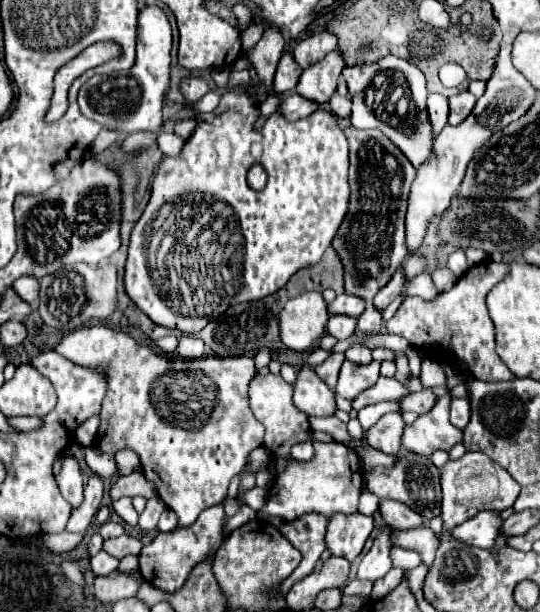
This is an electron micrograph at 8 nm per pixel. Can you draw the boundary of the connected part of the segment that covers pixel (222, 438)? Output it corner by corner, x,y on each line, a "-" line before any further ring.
83,326
83,328
77,328
73,330
71,334
67,334
57,346
55,350
69,358
71,362
75,364
81,364
85,368
95,368
95,370
101,370
105,374
105,380
107,380
107,394
103,398
103,410
101,410
101,426
99,426
99,432
97,432
97,442
99,442
99,448
107,454
115,454
117,450
123,450
123,448
131,448
139,454
139,460
141,460
141,470
143,470
143,476
155,484
157,488
157,494
159,498
179,516
179,526
191,526
197,516
207,508
207,506
215,506
215,502
223,502
225,496
227,496
227,488
229,488
229,482
235,474
241,472
241,468
245,466
245,460
247,460
247,454
261,446
263,444
263,438
265,434
265,428
262,424
257,422
257,418
253,416
251,408
249,408
249,396
247,396
247,390
249,390
249,382
253,380
253,376
257,374
255,370
255,362
253,358
249,356
235,356
235,358
197,358
197,360
187,360
187,358
169,358
169,356
159,356
155,354
153,350
149,350
147,346
141,346
137,344
131,336
123,334
123,332
115,332
113,328
109,326

